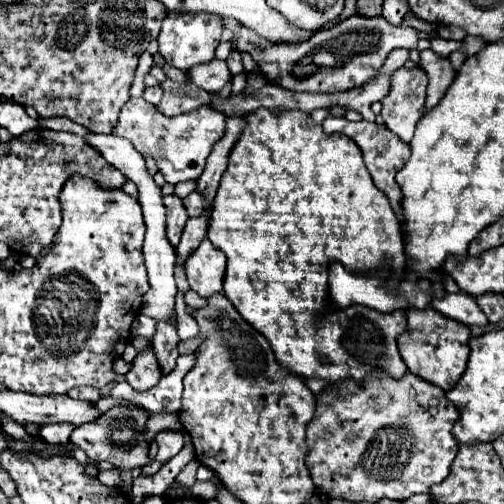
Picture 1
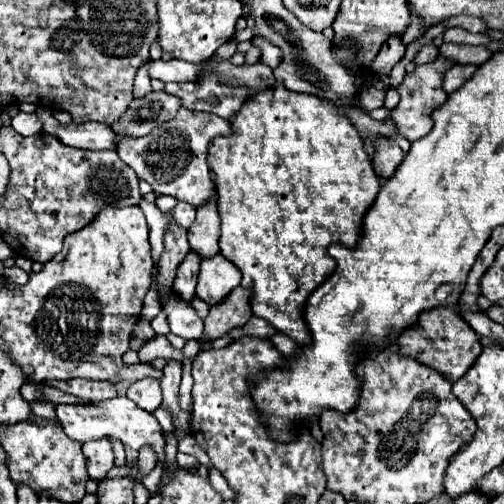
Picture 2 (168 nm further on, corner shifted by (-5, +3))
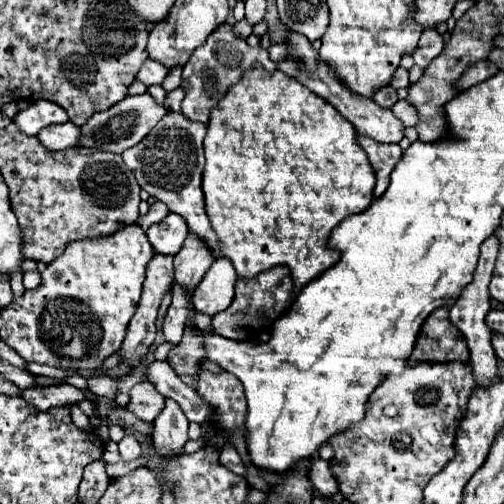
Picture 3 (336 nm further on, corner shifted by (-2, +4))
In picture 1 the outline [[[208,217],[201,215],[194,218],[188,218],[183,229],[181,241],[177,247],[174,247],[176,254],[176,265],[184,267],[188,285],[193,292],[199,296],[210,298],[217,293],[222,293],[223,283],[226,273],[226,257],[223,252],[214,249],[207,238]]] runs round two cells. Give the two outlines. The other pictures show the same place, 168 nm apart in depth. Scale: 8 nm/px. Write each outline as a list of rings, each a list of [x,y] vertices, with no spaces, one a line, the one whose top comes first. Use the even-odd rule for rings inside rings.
[[[201,215],[194,218],[188,218],[188,221],[183,229],[181,241],[177,247],[174,247],[176,254],[176,265],[181,267],[186,266],[187,259],[201,245],[202,240],[207,237],[208,217]]]
[[[206,237],[195,253],[187,259],[184,271],[190,289],[209,299],[210,296],[223,291],[226,257],[223,252],[214,249]]]

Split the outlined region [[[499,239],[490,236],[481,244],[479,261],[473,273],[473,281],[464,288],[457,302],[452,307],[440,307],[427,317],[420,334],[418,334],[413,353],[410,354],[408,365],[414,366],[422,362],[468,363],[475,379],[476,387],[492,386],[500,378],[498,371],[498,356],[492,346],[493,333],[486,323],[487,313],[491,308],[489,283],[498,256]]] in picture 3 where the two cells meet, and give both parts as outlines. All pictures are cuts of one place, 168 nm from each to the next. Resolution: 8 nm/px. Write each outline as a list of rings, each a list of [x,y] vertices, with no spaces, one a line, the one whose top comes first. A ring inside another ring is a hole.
[[[494,235],[487,238],[481,244],[479,261],[477,261],[477,266],[473,273],[473,281],[464,288],[459,298],[457,298],[457,302],[449,310],[453,325],[457,326],[457,329],[465,336],[465,341],[467,341],[467,347],[469,349],[468,365],[470,365],[476,387],[492,386],[500,378],[497,368],[498,356],[495,354],[495,349],[491,343],[493,333],[489,330],[486,323],[487,313],[492,310],[489,283],[491,282],[493,269],[498,256],[498,248],[499,239]]]
[[[440,307],[427,317],[418,334],[408,365],[422,362],[468,363],[469,349],[463,333],[450,319],[450,307]]]

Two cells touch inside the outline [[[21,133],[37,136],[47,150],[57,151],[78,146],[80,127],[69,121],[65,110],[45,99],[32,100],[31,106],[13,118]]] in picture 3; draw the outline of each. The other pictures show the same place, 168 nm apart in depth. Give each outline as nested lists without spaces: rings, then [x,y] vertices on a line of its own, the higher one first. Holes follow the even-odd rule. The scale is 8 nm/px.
[[[36,99],[32,100],[29,108],[18,112],[12,122],[17,125],[18,129],[21,129],[21,133],[35,136],[45,129],[45,126],[63,124],[67,121],[69,117],[61,106],[49,100]]]
[[[67,121],[63,124],[45,126],[45,129],[36,136],[47,150],[65,150],[65,148],[78,146],[81,130],[73,122]]]

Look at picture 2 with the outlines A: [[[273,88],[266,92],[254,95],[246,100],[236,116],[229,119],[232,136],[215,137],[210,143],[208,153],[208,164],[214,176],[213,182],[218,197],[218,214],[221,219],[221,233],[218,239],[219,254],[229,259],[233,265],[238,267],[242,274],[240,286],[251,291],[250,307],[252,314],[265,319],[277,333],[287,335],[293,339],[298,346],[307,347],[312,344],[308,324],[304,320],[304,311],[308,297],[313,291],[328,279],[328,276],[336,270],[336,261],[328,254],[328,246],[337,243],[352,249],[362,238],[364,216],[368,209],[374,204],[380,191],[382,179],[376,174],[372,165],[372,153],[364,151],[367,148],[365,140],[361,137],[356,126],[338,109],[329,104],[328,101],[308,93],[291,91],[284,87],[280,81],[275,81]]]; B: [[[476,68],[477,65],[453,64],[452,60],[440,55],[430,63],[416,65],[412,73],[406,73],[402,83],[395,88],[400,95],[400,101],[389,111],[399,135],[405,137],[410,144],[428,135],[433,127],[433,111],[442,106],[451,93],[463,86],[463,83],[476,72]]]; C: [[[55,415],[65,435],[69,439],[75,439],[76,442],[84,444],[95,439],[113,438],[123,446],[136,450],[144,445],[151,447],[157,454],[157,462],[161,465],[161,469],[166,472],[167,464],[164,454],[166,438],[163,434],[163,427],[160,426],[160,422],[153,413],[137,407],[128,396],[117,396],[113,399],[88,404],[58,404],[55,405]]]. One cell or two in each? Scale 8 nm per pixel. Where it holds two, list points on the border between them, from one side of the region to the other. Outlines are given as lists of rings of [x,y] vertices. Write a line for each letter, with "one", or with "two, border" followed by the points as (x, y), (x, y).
A: one
B: two, border (452, 63), (443, 73), (441, 80), (442, 88), (448, 95)
C: one

